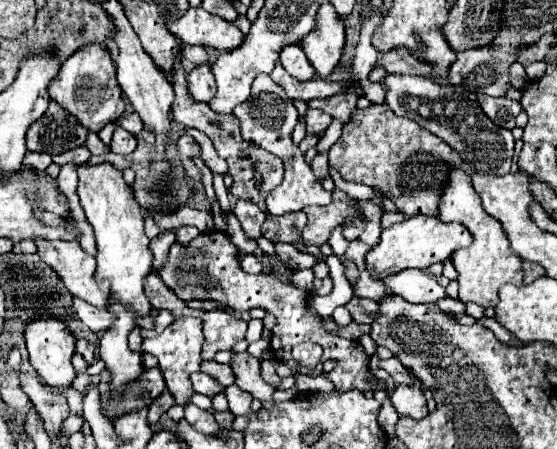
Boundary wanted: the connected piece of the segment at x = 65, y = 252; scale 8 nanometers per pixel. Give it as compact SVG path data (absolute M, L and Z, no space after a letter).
M36 238L34 240L36 246L38 246L38 256L50 266L56 270L56 274L62 278L64 286L68 288L68 292L72 296L78 296L82 300L86 300L88 304L92 306L98 306L98 308L104 308L108 304L108 294L110 294L110 284L108 282L96 282L94 280L94 270L96 270L96 258L86 254L80 246L78 240L46 240L46 238Z

